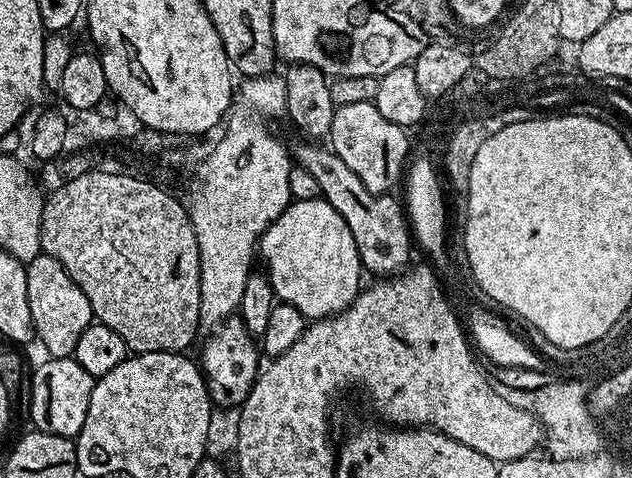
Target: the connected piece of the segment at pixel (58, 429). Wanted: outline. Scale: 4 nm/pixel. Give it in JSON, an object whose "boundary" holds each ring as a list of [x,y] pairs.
{"boundary":[[[47,357],[32,370],[30,387],[30,422],[33,429],[40,432],[52,432],[52,436],[64,436],[77,439],[80,428],[84,428],[84,419],[88,416],[88,400],[92,400],[92,388],[96,381],[74,357]]]}

